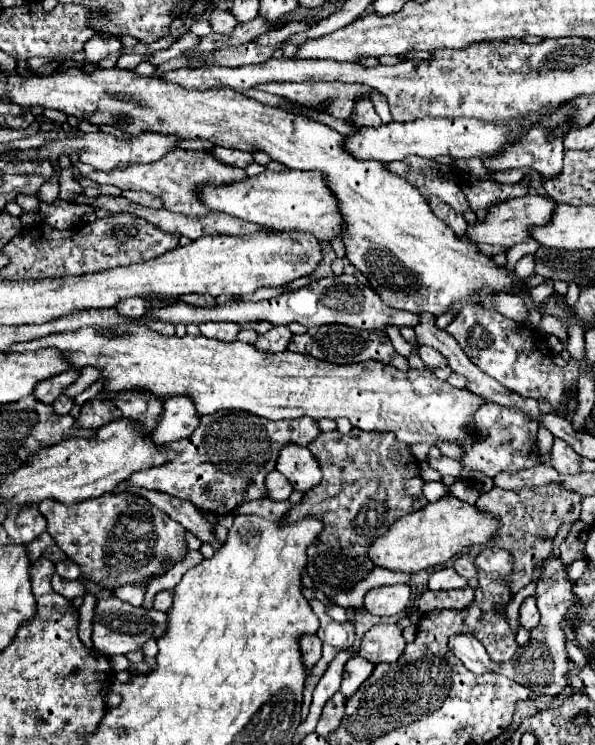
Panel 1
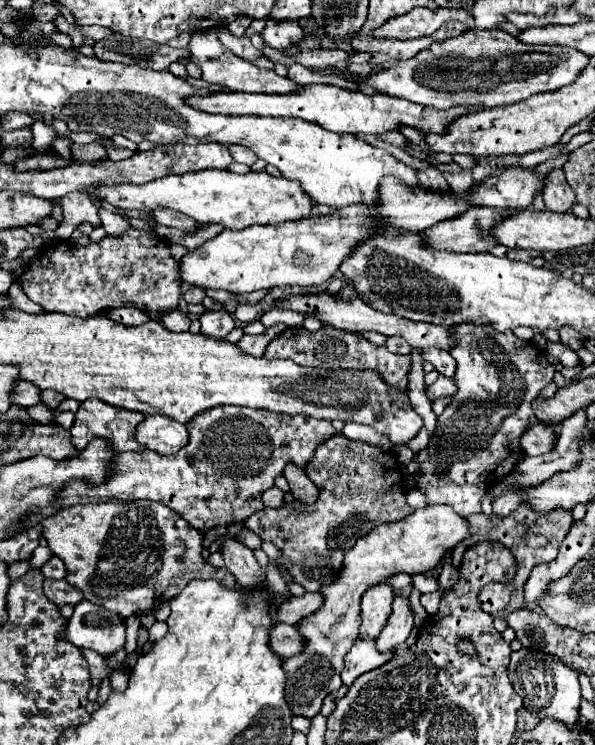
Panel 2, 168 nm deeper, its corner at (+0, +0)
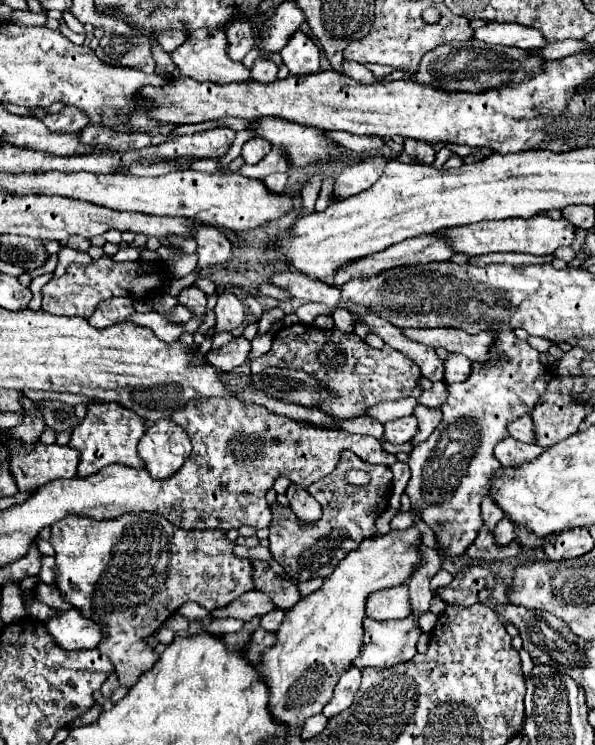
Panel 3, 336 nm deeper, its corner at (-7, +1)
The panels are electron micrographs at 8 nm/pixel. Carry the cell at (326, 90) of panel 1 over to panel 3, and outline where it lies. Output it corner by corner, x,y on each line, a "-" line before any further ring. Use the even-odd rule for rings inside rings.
199,28
191,32
187,40
173,52
173,64
179,68
183,76
189,76
197,82
209,80
217,84
227,84
227,82
243,82
251,78
251,72
241,62
233,62
227,56
227,36
217,28

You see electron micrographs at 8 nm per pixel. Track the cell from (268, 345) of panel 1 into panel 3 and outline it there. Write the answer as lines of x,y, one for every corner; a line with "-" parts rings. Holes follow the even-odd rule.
239,336
239,338
233,338
229,344
225,344
219,350
209,350
207,364
215,364
215,368
219,368
221,372
229,372
247,360
249,350
251,350
251,342

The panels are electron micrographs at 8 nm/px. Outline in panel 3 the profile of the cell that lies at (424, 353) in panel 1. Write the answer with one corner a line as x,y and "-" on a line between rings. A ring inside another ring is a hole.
449,354
449,358
445,360
445,382
463,382
467,380
467,376
471,374
471,360
467,360
465,356
455,356

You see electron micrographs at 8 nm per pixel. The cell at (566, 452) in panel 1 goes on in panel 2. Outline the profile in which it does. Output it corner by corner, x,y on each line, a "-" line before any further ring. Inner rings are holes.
536,423
522,435
520,443
526,455
544,455
556,447
556,431
554,427

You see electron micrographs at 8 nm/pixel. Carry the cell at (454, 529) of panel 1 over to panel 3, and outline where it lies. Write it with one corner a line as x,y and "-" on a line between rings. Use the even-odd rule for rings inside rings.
411,526
409,530
391,530
385,536
371,536
363,540
363,544
357,550
349,552
339,562
335,572
329,578
325,578
323,586
317,592
305,596
295,608
287,612
283,624
277,630
277,642
271,648
267,648
267,652
263,652
261,664
257,666
269,688
269,708
275,720
287,724
289,728
301,728
307,718
321,714
323,706
333,696
333,688
339,676
359,654
359,648
363,644
363,618
367,596
381,588
405,584
411,578
413,570
421,564
417,544
421,544
421,534
415,526

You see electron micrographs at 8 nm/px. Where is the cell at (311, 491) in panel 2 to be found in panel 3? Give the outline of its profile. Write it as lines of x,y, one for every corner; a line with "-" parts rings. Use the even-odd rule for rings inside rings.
291,484
285,496
289,498
289,508
295,512
295,516
299,516
299,520
303,520
303,522
319,520
321,504
307,490

